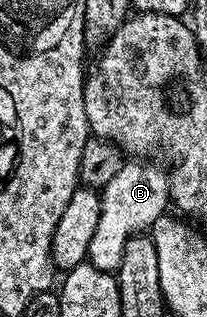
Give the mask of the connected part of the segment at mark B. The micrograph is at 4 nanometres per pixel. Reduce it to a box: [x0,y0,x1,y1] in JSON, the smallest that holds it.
[87,161,169,272]

